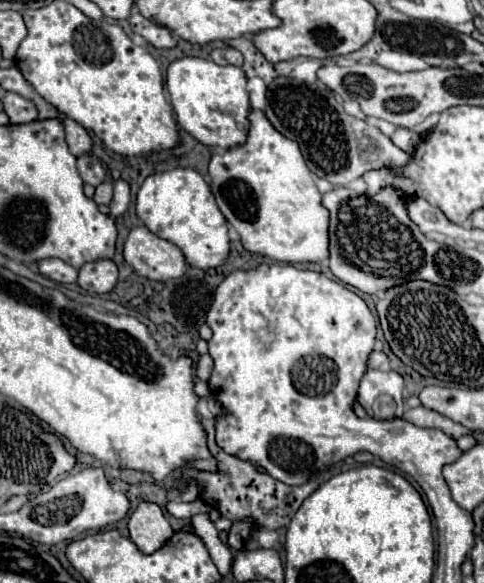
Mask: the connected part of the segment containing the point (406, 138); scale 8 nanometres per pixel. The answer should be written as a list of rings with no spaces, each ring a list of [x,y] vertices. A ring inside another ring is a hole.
[[[397,129],[395,135],[391,137],[391,141],[393,141],[397,147],[401,147],[405,153],[409,153],[409,155],[413,155],[419,139],[421,139],[419,133],[417,133],[417,131],[411,131],[411,129]]]

